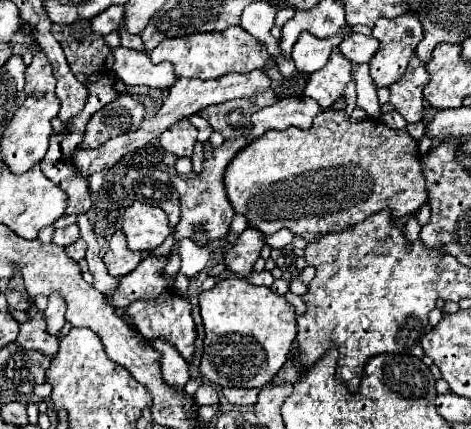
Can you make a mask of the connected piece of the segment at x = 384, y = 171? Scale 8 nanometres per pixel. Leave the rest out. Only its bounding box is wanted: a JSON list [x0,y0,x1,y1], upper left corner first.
[223,110,427,236]

